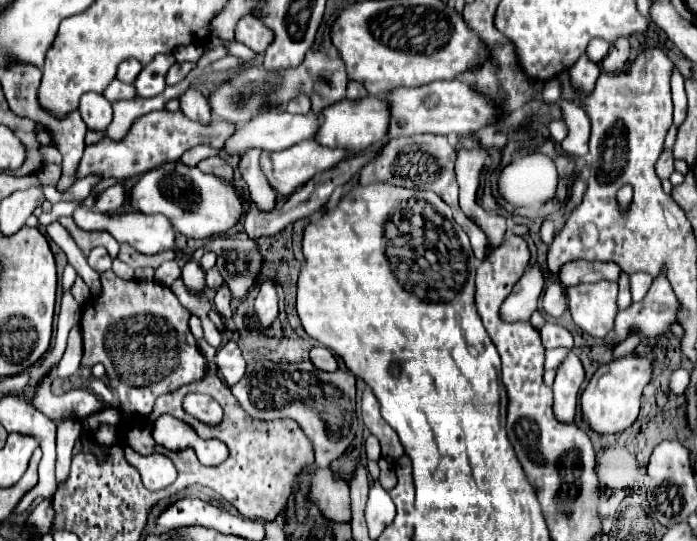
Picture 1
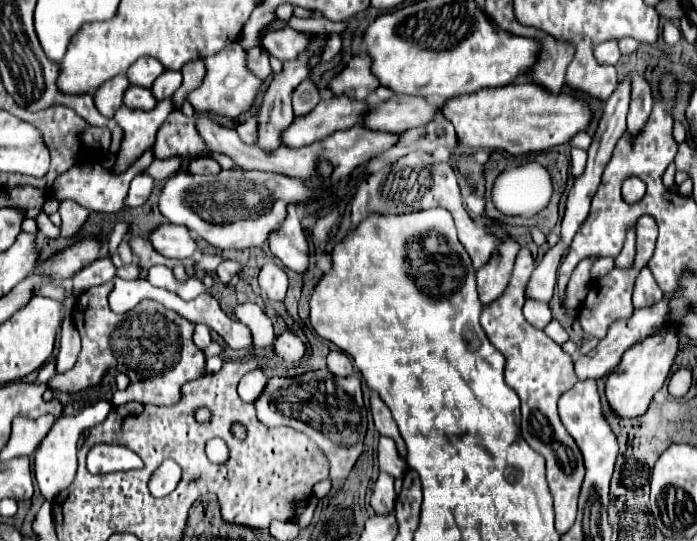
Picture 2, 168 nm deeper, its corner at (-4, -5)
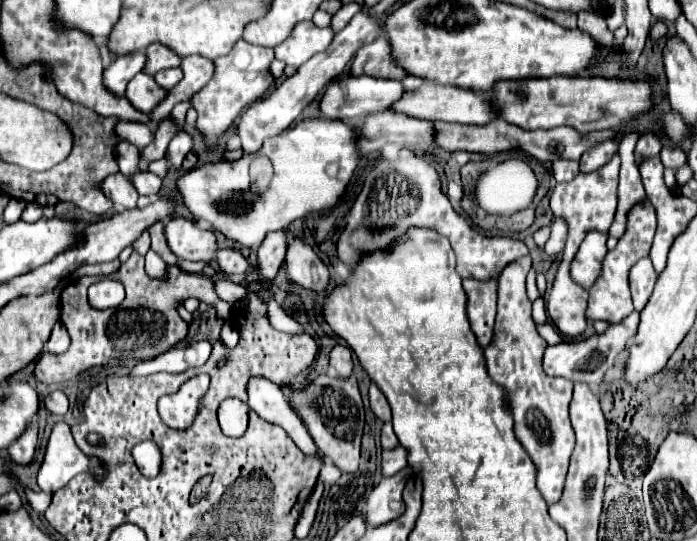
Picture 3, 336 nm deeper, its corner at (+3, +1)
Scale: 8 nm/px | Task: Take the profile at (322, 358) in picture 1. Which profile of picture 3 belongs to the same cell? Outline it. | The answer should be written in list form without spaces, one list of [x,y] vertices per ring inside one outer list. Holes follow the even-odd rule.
[[[338,343],[332,351],[330,351],[330,367],[340,375],[340,377],[348,377],[352,373],[352,349],[348,345]]]

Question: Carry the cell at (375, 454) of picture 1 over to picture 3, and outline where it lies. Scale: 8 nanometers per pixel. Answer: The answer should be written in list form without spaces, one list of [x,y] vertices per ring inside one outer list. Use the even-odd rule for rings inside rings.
[[[384,423],[382,433],[380,433],[380,445],[382,445],[382,449],[394,449],[396,443],[398,443],[398,439],[396,439],[396,435],[392,431],[392,423]]]

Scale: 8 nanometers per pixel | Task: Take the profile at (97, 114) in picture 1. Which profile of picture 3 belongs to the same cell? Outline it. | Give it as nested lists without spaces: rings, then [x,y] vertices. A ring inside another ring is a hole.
[[[130,53],[130,55],[122,55],[122,57],[116,57],[102,73],[102,81],[104,81],[104,87],[116,95],[116,97],[122,97],[124,95],[124,89],[128,85],[128,81],[142,71],[144,67],[144,53]]]

